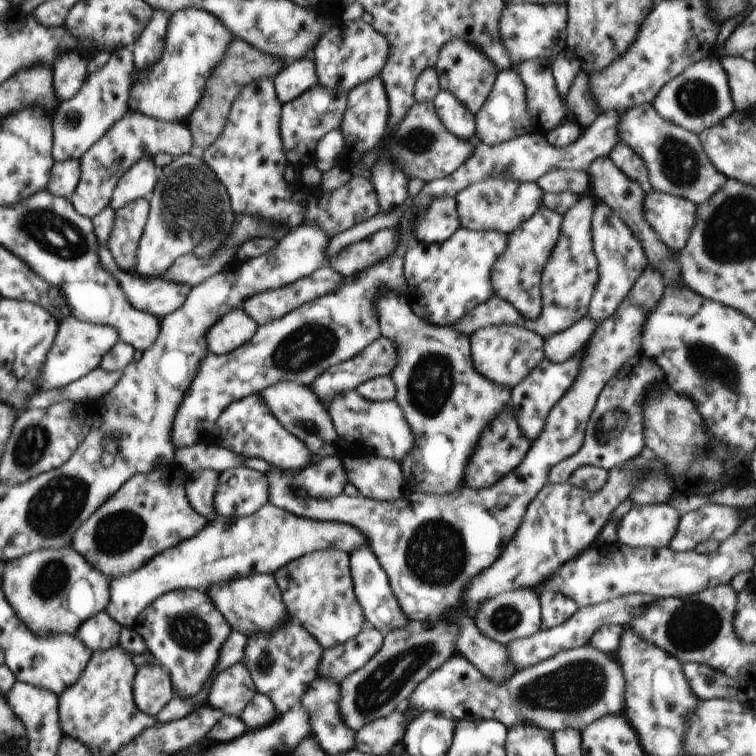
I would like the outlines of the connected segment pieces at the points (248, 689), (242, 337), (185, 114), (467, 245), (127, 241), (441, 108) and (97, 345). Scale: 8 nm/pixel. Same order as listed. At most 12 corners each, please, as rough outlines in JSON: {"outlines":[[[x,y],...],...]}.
{"outlines":[[[236,663],[212,680],[206,704],[239,716],[256,693]],[[242,308],[206,332],[208,353],[246,344],[259,326]],[[202,9],[170,13],[165,51],[129,104],[185,122],[234,34]],[[458,227],[404,256],[414,314],[454,326],[494,295],[507,234]],[[147,197],[115,211],[108,248],[123,271],[136,265]],[[444,89],[433,105],[444,128],[472,140],[475,115]],[[74,315],[36,378],[40,393],[68,386],[121,340],[112,326]]]}

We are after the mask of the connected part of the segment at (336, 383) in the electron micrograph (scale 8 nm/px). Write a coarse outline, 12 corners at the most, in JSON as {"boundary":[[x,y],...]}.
{"boundary":[[380,336],[310,387],[327,408],[336,394],[393,374],[398,352]]}

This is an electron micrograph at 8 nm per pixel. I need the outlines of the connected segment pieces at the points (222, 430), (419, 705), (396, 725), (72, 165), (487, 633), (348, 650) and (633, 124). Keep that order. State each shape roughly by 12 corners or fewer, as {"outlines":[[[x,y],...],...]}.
{"outlines":[[[260,394],[228,405],[219,447],[284,471],[315,462]],[[584,644],[502,684],[456,654],[404,709],[583,731],[623,715],[617,659]],[[397,709],[356,732],[354,749],[389,754],[404,740],[408,716]],[[79,160],[55,161],[47,189],[70,199],[79,186]],[[539,591],[486,600],[474,622],[507,645],[541,629]],[[367,624],[360,634],[323,649],[317,676],[340,684],[382,648]],[[651,104],[625,109],[618,138],[650,188],[699,205],[726,184],[699,135]]]}

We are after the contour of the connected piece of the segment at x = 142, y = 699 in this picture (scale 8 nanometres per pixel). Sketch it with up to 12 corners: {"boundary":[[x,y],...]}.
{"boundary":[[159,663],[139,668],[135,704],[156,717],[175,695]]}

